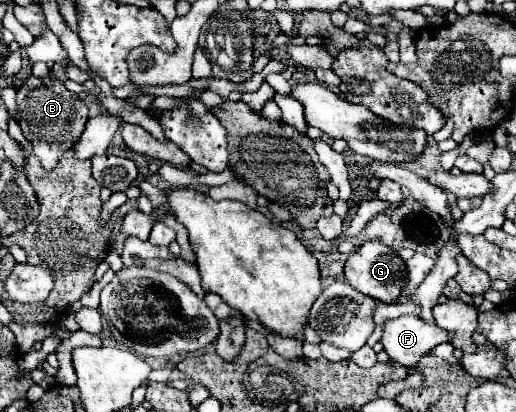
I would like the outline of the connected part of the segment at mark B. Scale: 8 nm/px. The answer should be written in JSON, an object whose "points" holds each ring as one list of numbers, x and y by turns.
{"points":[[54,65,54,69,50,71,50,79,38,79,38,77,30,77,22,87,18,87,18,111,20,111,20,127,22,133,28,141,32,141,34,145,34,155,40,159,44,169,54,169,60,155,70,149,78,139,80,133,84,131,84,125,88,121,88,107,86,103,78,97,72,95,62,81,68,79,64,67]]}

